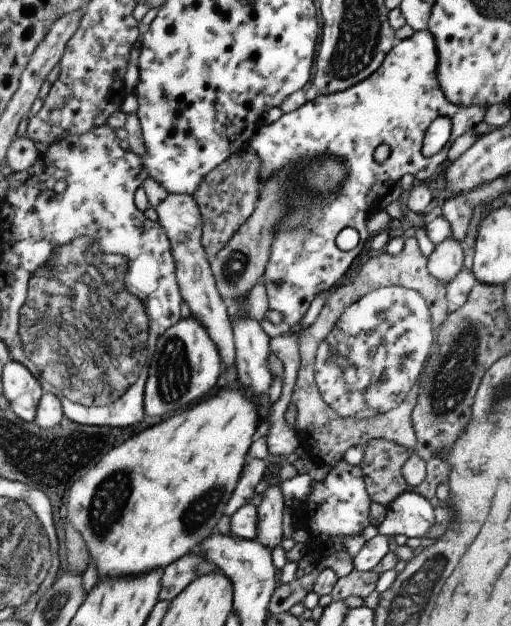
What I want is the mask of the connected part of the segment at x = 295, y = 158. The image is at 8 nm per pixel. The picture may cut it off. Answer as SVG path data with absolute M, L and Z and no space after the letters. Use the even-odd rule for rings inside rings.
M428 30L418 31L413 37L398 41L397 45L390 51L389 56L383 62L381 69L368 77L365 81L346 89L339 93L329 95L320 94L314 100L306 102L297 110L286 113L273 125L263 126L260 132L253 138L251 148L253 148L260 161L260 185L266 185L276 173L280 173L284 167L292 167L294 173L298 173L304 167L310 167L310 163L328 157L338 157L340 161L346 163L348 167L348 181L342 185L342 189L330 193L330 195L320 195L314 189L310 189L304 183L298 183L294 187L294 195L290 197L290 213L282 217L281 225L285 232L290 232L290 239L287 235L277 234L272 243L272 255L266 265L266 274L263 284L266 288L268 299L268 311L280 312L283 316L281 324L274 325L270 319L264 317L261 325L268 336L276 338L288 333L296 323L301 323L308 314L314 299L325 292L332 291L345 278L346 271L352 267L352 263L358 259L358 255L364 251L364 244L370 239L366 221L373 214L382 211L378 209L382 197L392 193L394 187L404 175L414 176L417 183L427 181L438 167L448 160L448 151L454 145L454 141L467 131L484 122L488 107L462 107L454 105L448 101L444 95L440 81L438 81L438 47L436 39ZM440 117L450 117L453 125L452 140L437 155L425 157L423 153L424 141L428 127ZM378 145L388 145L391 153L387 160L378 163L374 153ZM354 228L361 236L359 244L351 251L342 251L336 245L336 237L342 233L342 229Z

